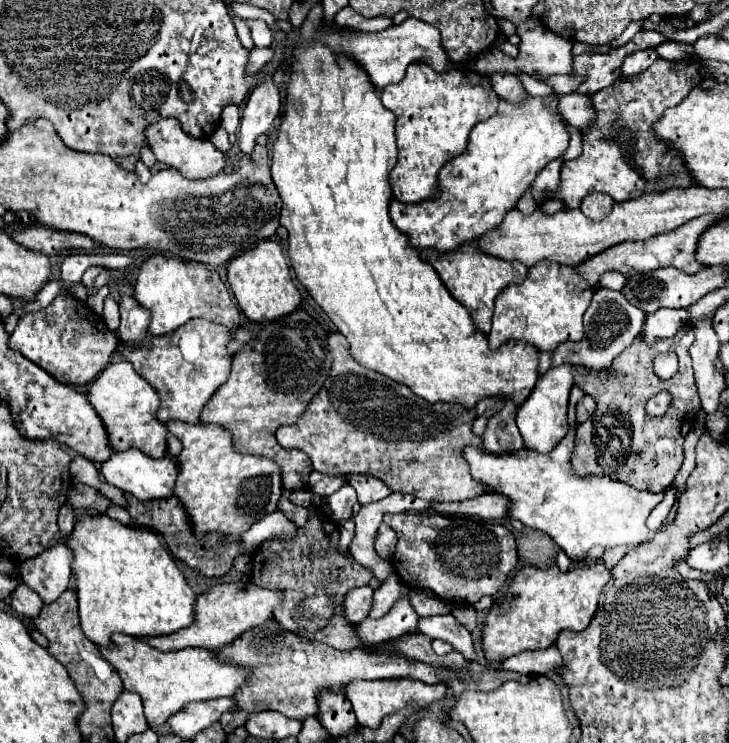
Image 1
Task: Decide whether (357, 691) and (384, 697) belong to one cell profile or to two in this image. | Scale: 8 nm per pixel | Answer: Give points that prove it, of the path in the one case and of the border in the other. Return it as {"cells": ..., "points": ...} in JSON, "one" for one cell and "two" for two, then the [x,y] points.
{"cells":"one","points":[[384,691]]}

